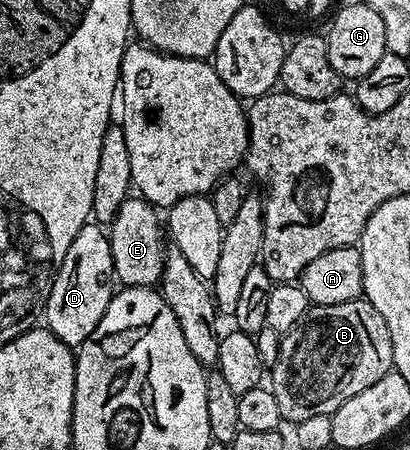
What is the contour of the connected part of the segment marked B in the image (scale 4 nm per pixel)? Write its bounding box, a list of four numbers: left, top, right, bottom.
[268,301,393,423]

